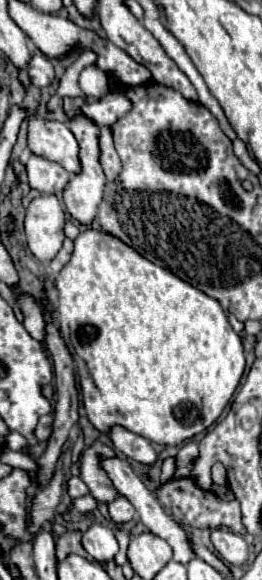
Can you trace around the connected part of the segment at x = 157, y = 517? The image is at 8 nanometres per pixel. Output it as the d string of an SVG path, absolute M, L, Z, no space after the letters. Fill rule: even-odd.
M116 456L116 458L106 458L106 460L102 460L102 468L108 472L108 476L110 476L114 488L116 488L124 498L128 498L128 500L132 502L132 506L134 506L136 512L138 512L140 522L142 522L148 530L152 530L152 534L164 538L164 540L172 546L172 550L174 550L174 560L176 560L176 562L188 564L192 558L196 558L196 554L192 552L192 546L188 544L188 540L190 540L188 532L172 518L172 514L170 514L166 508L160 506L160 502L156 500L156 496L146 488L146 484L140 480L140 476L132 470L132 466L130 466L126 460L122 460L120 456Z

